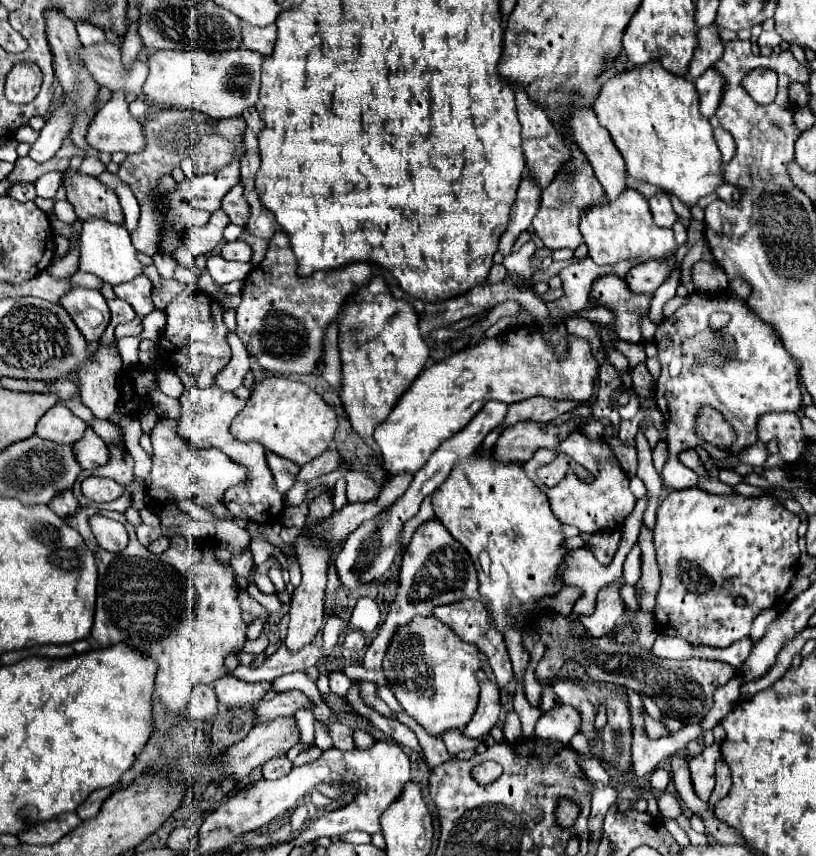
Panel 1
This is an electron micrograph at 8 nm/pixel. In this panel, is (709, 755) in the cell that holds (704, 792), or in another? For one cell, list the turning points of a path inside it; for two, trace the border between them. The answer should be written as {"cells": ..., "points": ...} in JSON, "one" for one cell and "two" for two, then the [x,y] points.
{"cells":"one","points":[[706,766]]}

